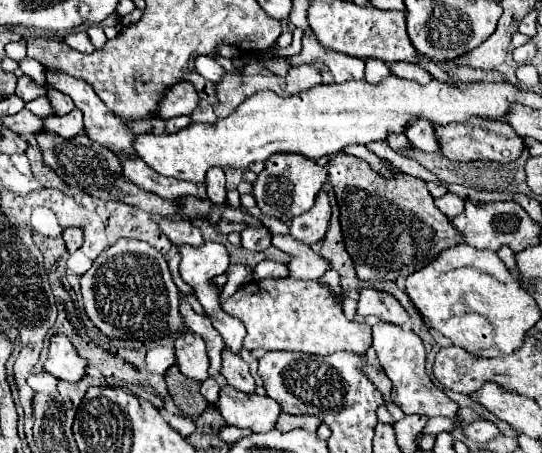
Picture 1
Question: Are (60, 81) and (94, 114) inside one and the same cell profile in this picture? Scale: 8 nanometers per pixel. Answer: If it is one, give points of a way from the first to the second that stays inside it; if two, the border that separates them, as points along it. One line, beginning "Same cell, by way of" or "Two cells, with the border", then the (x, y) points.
Same cell, by way of (92, 104)

